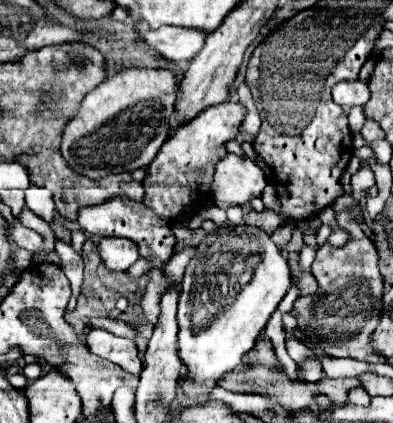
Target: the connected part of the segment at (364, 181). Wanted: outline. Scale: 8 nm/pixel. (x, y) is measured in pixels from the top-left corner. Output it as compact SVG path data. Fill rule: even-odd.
M360 162L358 172L352 176L352 198L362 200L368 186L374 186L374 174L372 174L372 168L368 166L368 162Z

